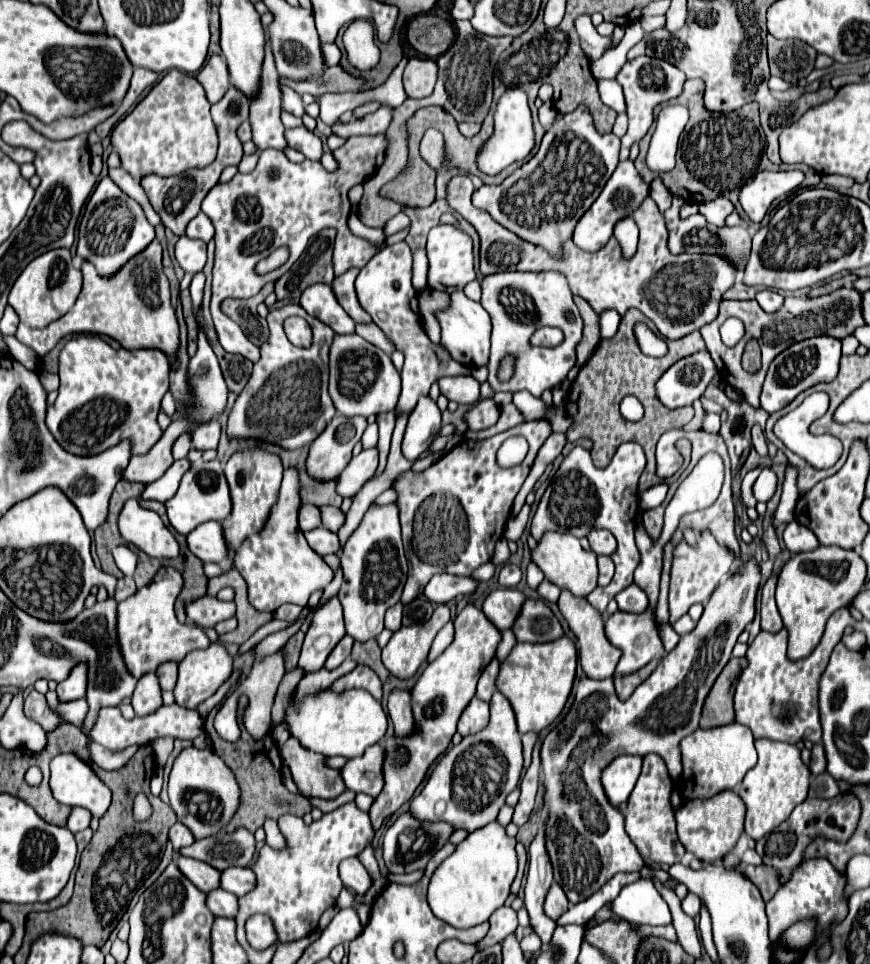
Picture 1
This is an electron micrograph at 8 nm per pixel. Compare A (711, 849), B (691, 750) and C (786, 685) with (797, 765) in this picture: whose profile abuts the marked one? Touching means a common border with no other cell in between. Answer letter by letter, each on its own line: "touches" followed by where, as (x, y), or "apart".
A: touches (745, 808)
B: touches (751, 767)
C: touches (774, 740)

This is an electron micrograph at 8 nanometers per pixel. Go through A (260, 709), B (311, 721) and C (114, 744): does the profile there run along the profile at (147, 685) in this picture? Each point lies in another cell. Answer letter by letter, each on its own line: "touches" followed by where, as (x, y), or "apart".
A: apart
B: apart
C: touches (150, 713)

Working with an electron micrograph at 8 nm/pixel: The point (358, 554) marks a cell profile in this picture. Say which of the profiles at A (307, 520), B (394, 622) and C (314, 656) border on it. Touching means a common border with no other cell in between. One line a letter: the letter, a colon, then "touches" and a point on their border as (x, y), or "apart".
A: apart
B: touches (385, 612)
C: touches (343, 614)

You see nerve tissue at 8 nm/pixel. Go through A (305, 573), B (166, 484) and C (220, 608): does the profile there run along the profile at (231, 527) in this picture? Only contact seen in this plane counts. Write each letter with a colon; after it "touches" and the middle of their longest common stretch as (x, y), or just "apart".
A: touches (268, 514)
B: apart
C: apart

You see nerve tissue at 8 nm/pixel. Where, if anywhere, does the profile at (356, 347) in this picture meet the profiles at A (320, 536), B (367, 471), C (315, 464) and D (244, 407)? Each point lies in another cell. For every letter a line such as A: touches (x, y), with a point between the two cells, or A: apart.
A: apart
B: apart
C: touches (351, 416)
D: touches (328, 374)

